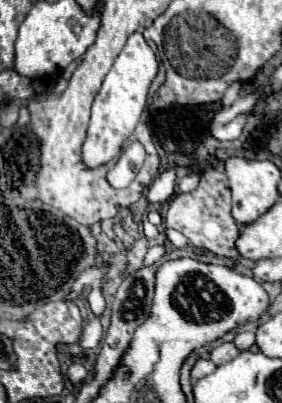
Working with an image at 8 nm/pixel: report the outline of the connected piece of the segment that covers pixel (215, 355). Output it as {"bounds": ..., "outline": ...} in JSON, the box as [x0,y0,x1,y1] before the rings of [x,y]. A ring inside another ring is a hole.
{"bounds":[211,342,239,366],"outline":[[[227,342],[227,344],[219,344],[217,348],[213,348],[211,360],[219,366],[219,364],[225,364],[225,362],[233,360],[237,354],[239,354],[239,348],[233,342]]]}

